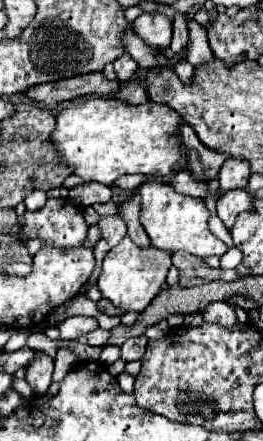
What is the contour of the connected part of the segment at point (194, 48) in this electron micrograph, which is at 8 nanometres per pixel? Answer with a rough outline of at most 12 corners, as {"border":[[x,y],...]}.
{"border":[[189,21],[185,59],[191,65],[213,59],[207,33]]}

